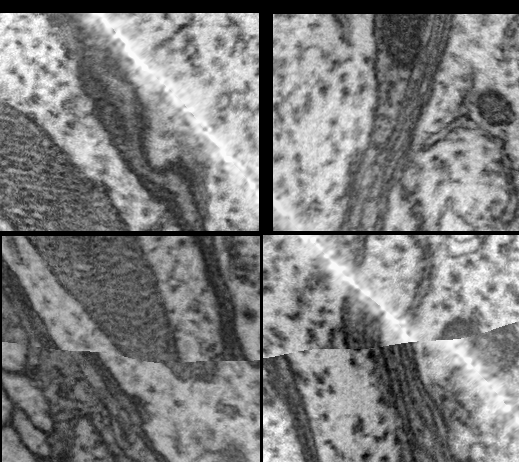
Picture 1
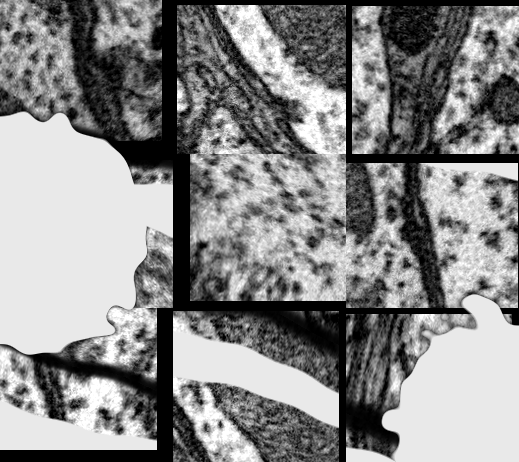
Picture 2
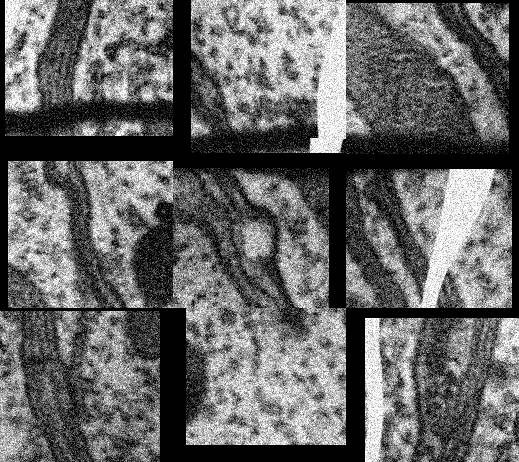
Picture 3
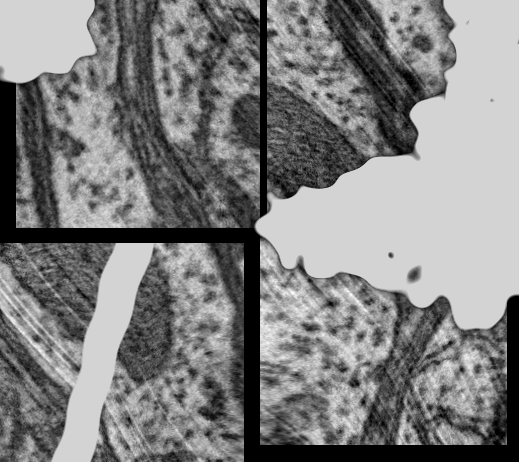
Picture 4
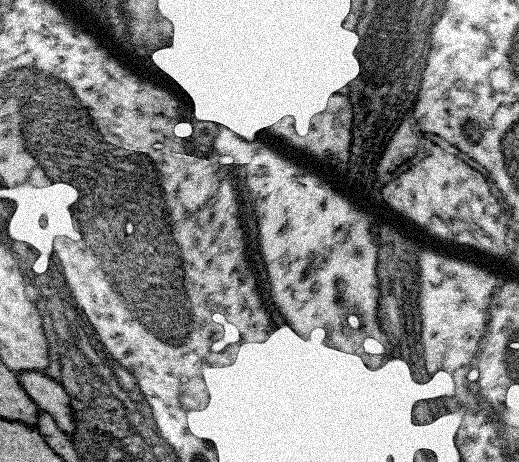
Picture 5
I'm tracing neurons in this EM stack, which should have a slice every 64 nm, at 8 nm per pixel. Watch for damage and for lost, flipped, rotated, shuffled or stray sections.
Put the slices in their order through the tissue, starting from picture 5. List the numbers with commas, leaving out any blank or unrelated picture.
5, 4, 1, 2, 3

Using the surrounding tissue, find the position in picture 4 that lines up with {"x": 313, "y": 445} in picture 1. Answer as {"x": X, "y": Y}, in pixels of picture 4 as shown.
{"x": 47, "y": 211}

